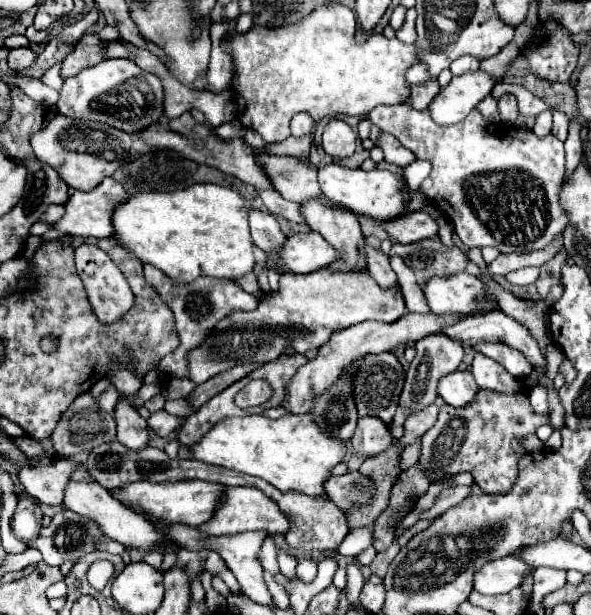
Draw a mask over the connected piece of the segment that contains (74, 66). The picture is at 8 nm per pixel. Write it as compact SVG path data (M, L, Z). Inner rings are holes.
M86 34L78 46L62 60L62 78L70 78L80 70L104 60L104 58L126 58L128 50L120 42L102 42L96 34Z

